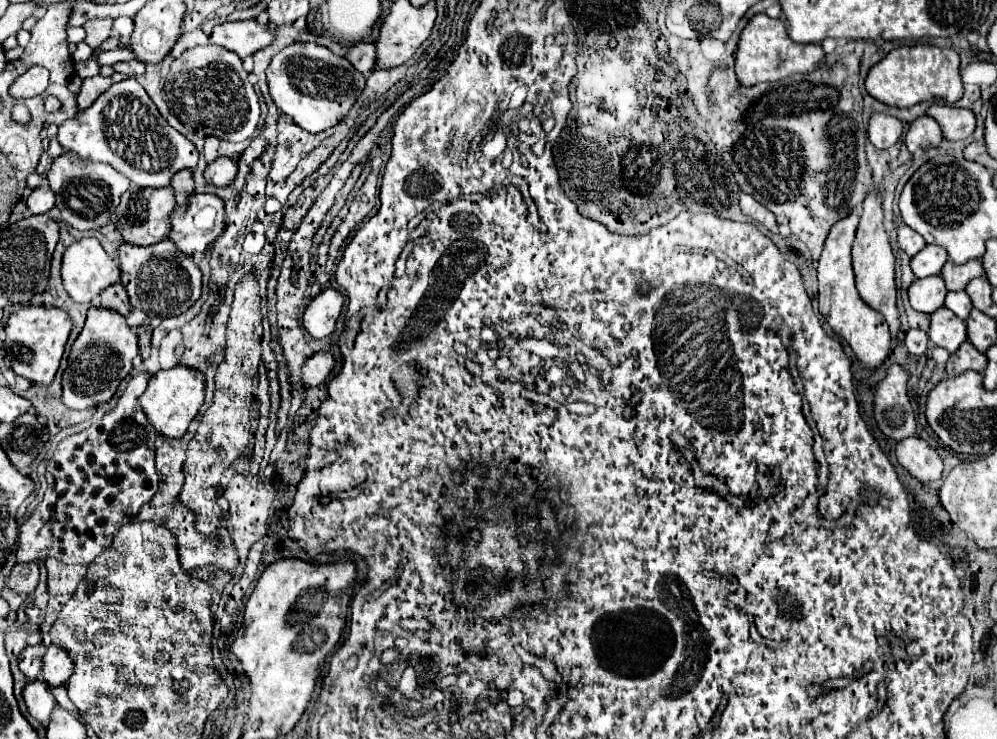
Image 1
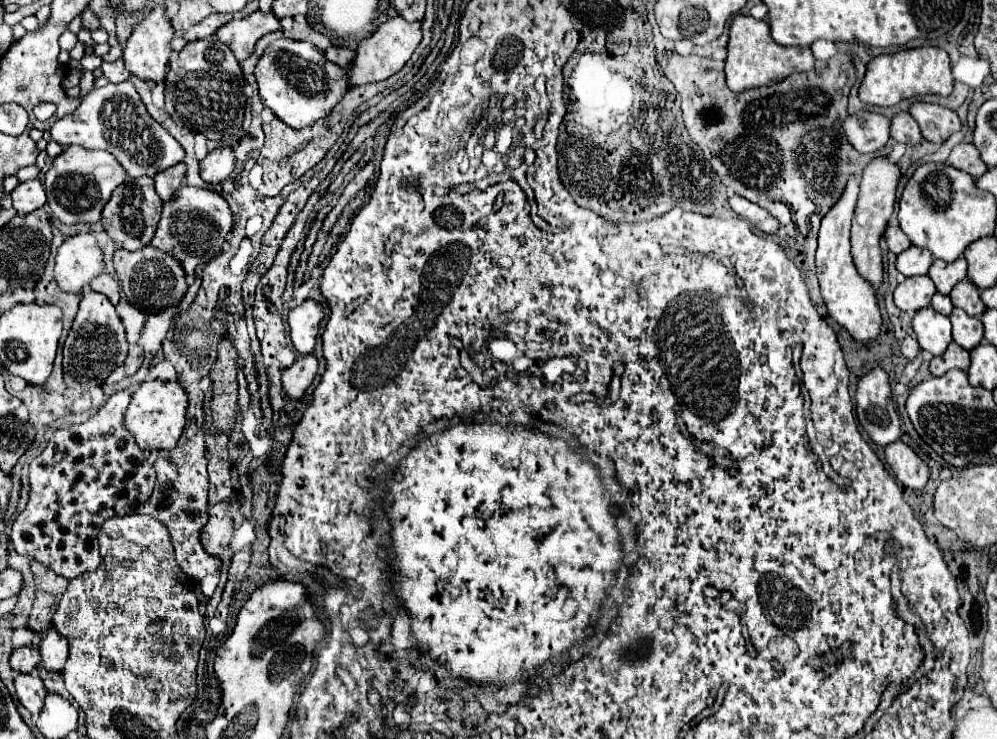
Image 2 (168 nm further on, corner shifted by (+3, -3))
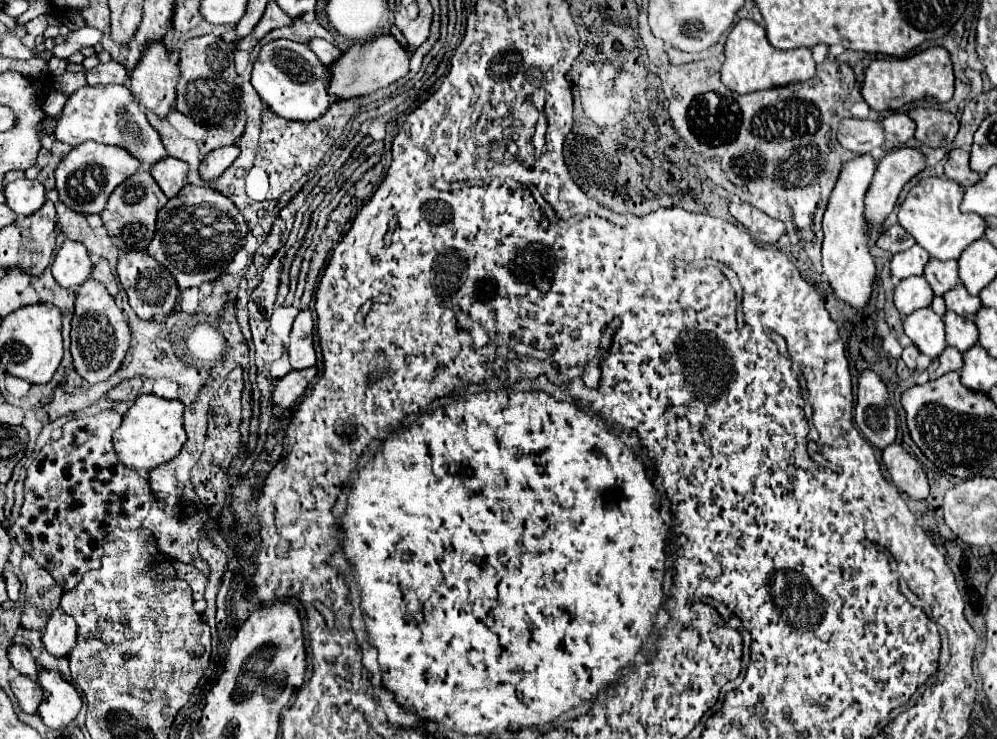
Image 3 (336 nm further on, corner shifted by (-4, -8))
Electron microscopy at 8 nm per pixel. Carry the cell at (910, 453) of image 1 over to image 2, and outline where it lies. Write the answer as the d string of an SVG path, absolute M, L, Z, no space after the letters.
M901 440L885 446L885 460L905 488L921 490L927 484L929 466Z

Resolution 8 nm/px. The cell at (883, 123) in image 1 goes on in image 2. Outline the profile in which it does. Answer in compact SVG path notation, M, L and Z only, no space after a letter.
M857 112L841 122L849 144L863 154L885 148L889 142L889 118L873 112Z

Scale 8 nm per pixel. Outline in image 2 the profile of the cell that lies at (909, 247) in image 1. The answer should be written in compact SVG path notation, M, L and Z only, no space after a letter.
M887 226L885 232L883 232L883 238L885 238L885 242L887 242L887 248L889 248L891 252L895 252L895 254L899 254L899 252L903 252L905 248L911 246L909 236L907 236L899 226Z

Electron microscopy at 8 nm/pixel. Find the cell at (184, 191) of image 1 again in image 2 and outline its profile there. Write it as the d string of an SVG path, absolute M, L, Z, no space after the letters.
M183 162L167 168L165 172L157 172L157 176L153 176L153 182L155 182L155 190L161 196L161 200L165 200L165 202L171 200L173 192L183 184L183 178L185 178Z

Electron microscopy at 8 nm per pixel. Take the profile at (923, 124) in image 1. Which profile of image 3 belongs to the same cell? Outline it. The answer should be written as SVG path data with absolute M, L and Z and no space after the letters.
M894 113L882 119L882 127L886 131L886 141L894 145L906 145L914 139L916 123L906 113Z

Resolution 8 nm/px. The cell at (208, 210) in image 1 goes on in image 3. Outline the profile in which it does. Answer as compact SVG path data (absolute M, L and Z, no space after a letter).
M184 185L182 191L160 209L156 235L146 251L174 275L180 289L188 289L204 281L214 281L224 273L236 251L244 245L246 233L246 221L228 197L210 187Z

